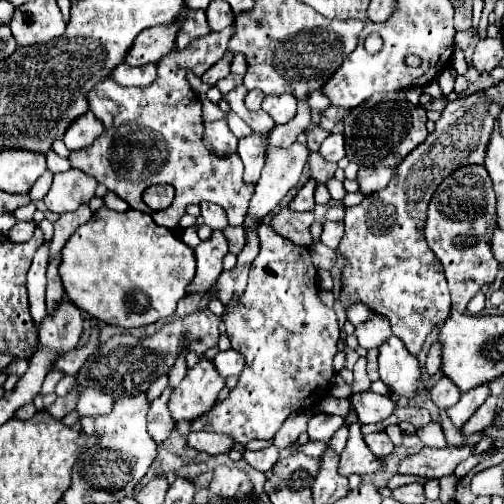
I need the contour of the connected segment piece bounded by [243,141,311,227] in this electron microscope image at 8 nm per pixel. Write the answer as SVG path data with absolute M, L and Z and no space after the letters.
M297 141L289 149L275 149L267 145L267 161L261 179L257 181L243 227L251 227L257 219L263 219L277 207L289 189L297 187L309 153L309 147Z

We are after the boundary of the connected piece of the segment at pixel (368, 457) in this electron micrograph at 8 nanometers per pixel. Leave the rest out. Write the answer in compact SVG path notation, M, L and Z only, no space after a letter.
M357 421L347 423L349 439L347 439L347 445L345 445L345 449L341 453L341 461L339 461L339 473L345 477L351 473L373 475L383 467L383 461L379 457L375 457L371 453L371 449L365 445L359 427L361 425Z

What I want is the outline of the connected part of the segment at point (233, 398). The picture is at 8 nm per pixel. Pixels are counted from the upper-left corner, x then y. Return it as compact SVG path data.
M261 223L259 227L259 239L261 249L251 263L243 297L239 297L239 303L231 303L223 317L227 325L227 337L231 339L231 349L239 351L245 357L245 367L239 375L237 385L231 389L231 395L225 401L217 403L207 415L203 415L203 419L195 419L195 423L191 423L191 431L223 433L241 445L253 439L271 441L293 411L309 409L329 393L331 377L335 375L333 357L337 353L339 341L337 315L319 299L315 265L301 263L299 245L293 245L281 235L275 235L275 231L271 231L271 227L265 223Z

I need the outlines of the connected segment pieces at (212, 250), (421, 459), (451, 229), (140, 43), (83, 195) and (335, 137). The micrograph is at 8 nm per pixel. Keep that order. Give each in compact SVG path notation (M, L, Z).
M213 231L209 241L203 241L197 249L195 249L195 261L197 261L197 271L195 271L195 279L191 283L191 287L187 287L187 293L199 293L203 295L205 291L209 291L209 287L215 285L215 281L219 279L221 271L223 271L223 257L227 255L227 239L223 237L221 231Z
M423 447L419 453L407 457L399 465L399 473L403 475L415 475L423 479L441 479L445 475L451 475L455 467L471 455L473 447L445 447L445 449L431 449Z
M465 165L459 171L451 173L437 187L429 203L425 241L445 269L451 301L459 313L465 311L467 303L483 285L493 283L497 277L499 263L491 253L491 233L497 227L495 219L493 183L483 165Z
M177 25L149 27L147 31L141 31L139 39L135 39L131 51L127 51L127 63L131 67L145 65L145 63L157 63L175 47L177 31L179 31Z
M69 169L53 177L53 185L43 201L49 211L61 215L67 211L75 211L83 203L89 203L89 199L95 195L95 187L95 179L79 169Z
M331 133L319 149L319 155L323 155L323 159L327 161L341 161L345 157L345 145L343 145L343 135L341 133Z

